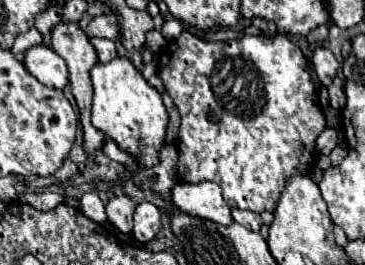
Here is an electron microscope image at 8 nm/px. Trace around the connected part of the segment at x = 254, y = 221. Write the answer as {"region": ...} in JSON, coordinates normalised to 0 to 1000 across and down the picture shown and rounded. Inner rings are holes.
{"region":[[[636,789],[636,819],[647,842],[690,864],[690,872],[712,872],[712,849],[718,849],[718,826],[707,804],[690,804],[690,796],[663,796],[663,789]]]}

